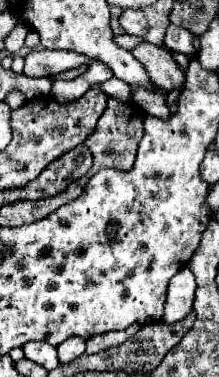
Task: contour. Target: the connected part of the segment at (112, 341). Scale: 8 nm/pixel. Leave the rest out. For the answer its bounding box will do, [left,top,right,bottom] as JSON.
[87,323,141,353]

